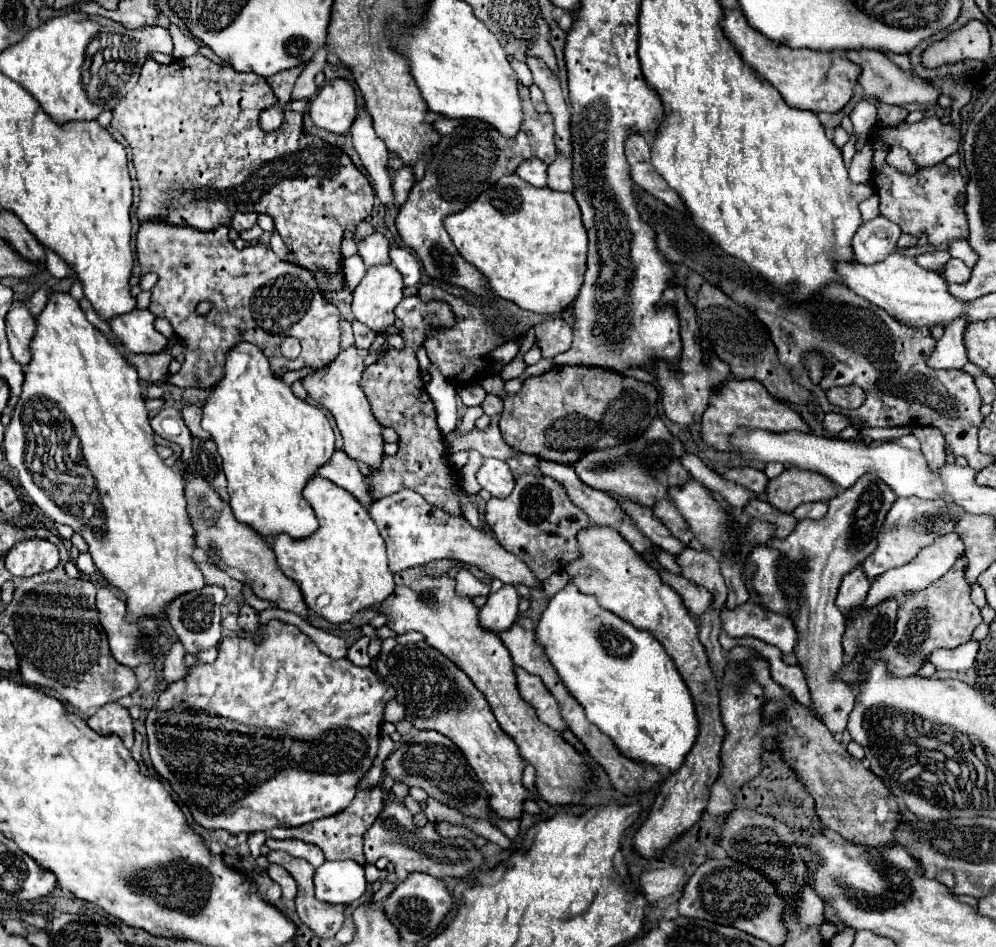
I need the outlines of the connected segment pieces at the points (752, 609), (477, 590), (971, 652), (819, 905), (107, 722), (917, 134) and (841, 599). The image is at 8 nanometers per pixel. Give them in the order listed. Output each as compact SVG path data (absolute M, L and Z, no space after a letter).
M743 603L735 609L721 609L721 623L731 637L755 637L775 645L781 653L791 653L797 645L797 629L785 615L765 609L757 603Z
M461 569L457 573L457 591L463 595L469 595L469 597L477 597L477 595L487 597L490 594L490 585L479 581L471 571Z
M969 641L955 649L937 649L927 657L927 661L933 663L937 671L963 671L973 665L977 651L979 643Z
M811 885L803 887L799 901L799 923L803 925L821 925L823 923L823 901L817 897Z
M107 703L97 709L89 719L87 725L99 735L117 735L121 737L123 745L131 749L133 745L133 721L129 711L117 703Z
M925 117L925 119L921 119L919 123L913 123L913 125L899 123L893 129L879 127L875 131L875 137L873 137L873 147L879 147L879 145L887 145L887 147L901 145L901 147L905 147L917 167L931 167L931 165L945 161L949 155L953 155L959 149L959 143L961 143L961 129L941 123L939 117Z
M857 567L853 573L845 575L841 587L839 587L839 595L835 599L835 605L841 611L851 611L853 607L859 607L863 603L863 599L867 597L869 591L869 579L863 575L863 569Z

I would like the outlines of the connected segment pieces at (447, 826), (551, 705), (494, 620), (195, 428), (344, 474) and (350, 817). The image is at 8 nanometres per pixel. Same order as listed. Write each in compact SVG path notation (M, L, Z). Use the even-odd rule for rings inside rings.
M441 821L441 823L435 823L435 831L439 833L439 835L443 835L443 837L455 837L457 833L467 833L467 837L471 839L471 835L475 835L471 829L467 829L467 827L461 827L461 825L451 825L451 823L445 823L445 821Z
M517 667L515 675L517 675L517 683L519 683L519 691L521 691L523 699L537 709L539 719L541 719L545 725L549 725L551 729L559 731L559 733L561 733L561 731L567 731L569 727L567 727L567 723L565 723L563 717L561 717L559 703L557 703L557 699L547 691L547 687L545 687L543 681L539 679L539 675L527 673L527 671L523 671L521 667Z
M503 585L499 591L491 593L487 597L485 607L481 607L479 619L481 625L493 633L501 633L507 627L511 627L511 623L515 623L519 611L519 593L513 585Z
M189 405L189 407L183 407L183 419L185 419L185 425L189 427L191 435L193 437L199 437L199 439L209 439L209 433L201 429L201 407L197 405Z
M335 451L333 457L325 463L325 467L319 469L319 475L323 479L329 479L331 483L343 487L345 491L349 491L365 507L371 507L371 503L375 501L369 493L365 475L359 471L359 467L353 459L347 459L347 455L343 455L343 451Z
M375 785L371 789L357 789L357 795L349 803L349 807L343 809L341 813L337 813L337 815L323 817L323 819L317 819L315 823L307 823L307 825L295 827L295 829L285 829L285 827L271 829L267 835L275 837L275 839L303 839L307 843L317 845L325 853L327 859L351 859L351 861L363 865L365 863L363 837L365 837L367 829L377 821L381 811L383 811L383 789L381 789L381 785ZM333 843L341 845L341 851L333 849L331 847Z

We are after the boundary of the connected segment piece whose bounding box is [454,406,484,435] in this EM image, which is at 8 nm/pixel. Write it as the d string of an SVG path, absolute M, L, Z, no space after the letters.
M480 406L469 407L464 414L460 425L455 429L454 433L465 434L469 433L475 427L475 421L484 414Z

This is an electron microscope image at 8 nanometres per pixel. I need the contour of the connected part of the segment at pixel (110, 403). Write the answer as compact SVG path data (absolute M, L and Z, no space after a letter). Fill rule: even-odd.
M53 293L49 297L43 313L37 317L37 333L31 343L31 353L33 359L25 371L23 391L3 441L7 463L17 469L23 489L49 519L65 523L73 527L75 533L83 535L101 577L125 593L125 619L129 623L137 623L145 617L167 619L167 605L179 595L201 589L205 579L193 561L197 543L187 513L183 493L185 483L181 473L167 467L155 451L153 429L149 425L145 401L141 399L137 371L127 365L115 345L85 319L79 303L69 293ZM55 419L61 423L55 425ZM69 427L71 431L75 429L81 439L85 465L73 465L71 471L65 473L59 471L53 461L53 451L63 447L59 435L65 435ZM35 437L41 437L41 447L37 447Z

